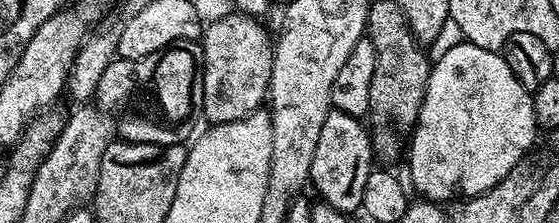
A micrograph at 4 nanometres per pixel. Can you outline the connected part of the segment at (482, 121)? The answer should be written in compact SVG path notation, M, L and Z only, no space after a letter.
M460 42L454 48L449 48L441 57L436 57L435 63L429 70L429 81L427 82L427 90L425 91L425 101L421 107L420 114L417 115L417 123L412 129L413 145L409 148L409 160L407 167L411 170L411 178L413 179L413 192L418 197L424 198L429 202L446 202L452 196L457 196L462 192L462 197L480 196L482 192L491 190L498 182L505 177L510 170L519 163L521 159L530 151L529 148L533 144L533 139L539 135L537 127L537 119L533 113L533 97L530 89L525 88L519 82L519 78L515 78L515 74L511 74L511 66L507 66L504 55L501 52L492 52L491 50L483 50L479 46L468 42Z

